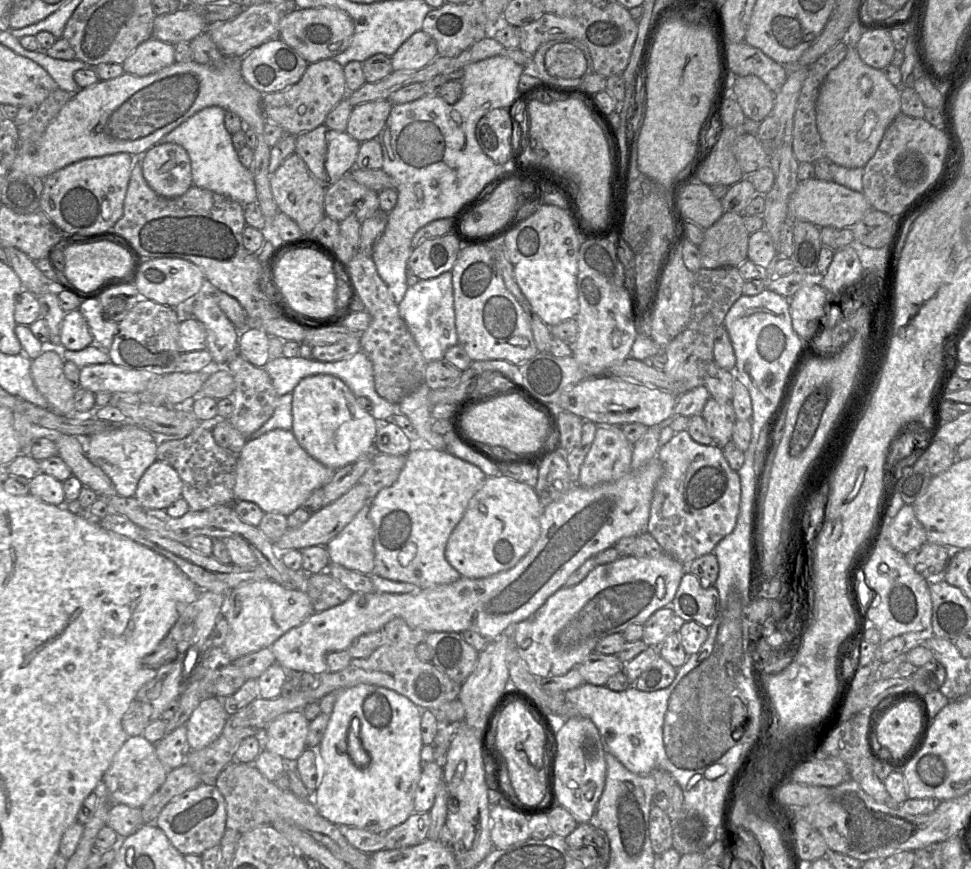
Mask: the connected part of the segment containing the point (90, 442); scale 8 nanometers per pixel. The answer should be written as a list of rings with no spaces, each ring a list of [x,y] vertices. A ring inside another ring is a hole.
[[[119,424],[112,431],[105,431],[91,437],[76,437],[84,444],[84,450],[91,462],[100,467],[111,479],[118,495],[134,497],[139,480],[146,470],[157,461],[158,437],[135,424]]]

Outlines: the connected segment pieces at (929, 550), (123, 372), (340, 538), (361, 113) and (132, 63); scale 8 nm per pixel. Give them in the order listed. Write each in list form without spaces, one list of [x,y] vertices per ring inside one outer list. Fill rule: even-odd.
[[[925,542],[907,553],[905,559],[930,584],[934,580],[944,580],[943,572],[950,559],[950,549],[939,544]]]
[[[113,363],[92,364],[80,370],[80,387],[93,393],[142,393],[154,373],[130,370]]]
[[[366,504],[325,546],[331,563],[365,575],[374,571],[374,525]]]
[[[379,100],[355,106],[346,132],[360,143],[377,139],[393,108],[390,100]]]
[[[151,38],[141,43],[122,64],[124,72],[148,76],[175,63],[174,45]]]

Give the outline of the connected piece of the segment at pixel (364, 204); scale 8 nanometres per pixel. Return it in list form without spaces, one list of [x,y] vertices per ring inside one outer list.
[[[351,173],[343,176],[340,180],[325,190],[325,214],[339,223],[349,216],[355,216],[362,223],[379,209],[378,193],[356,182],[351,176]]]

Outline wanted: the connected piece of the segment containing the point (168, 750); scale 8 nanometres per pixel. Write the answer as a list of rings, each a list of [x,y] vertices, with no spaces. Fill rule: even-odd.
[[[182,725],[167,734],[155,744],[156,755],[162,764],[170,771],[185,764],[186,757],[191,751],[187,740],[187,728]]]

